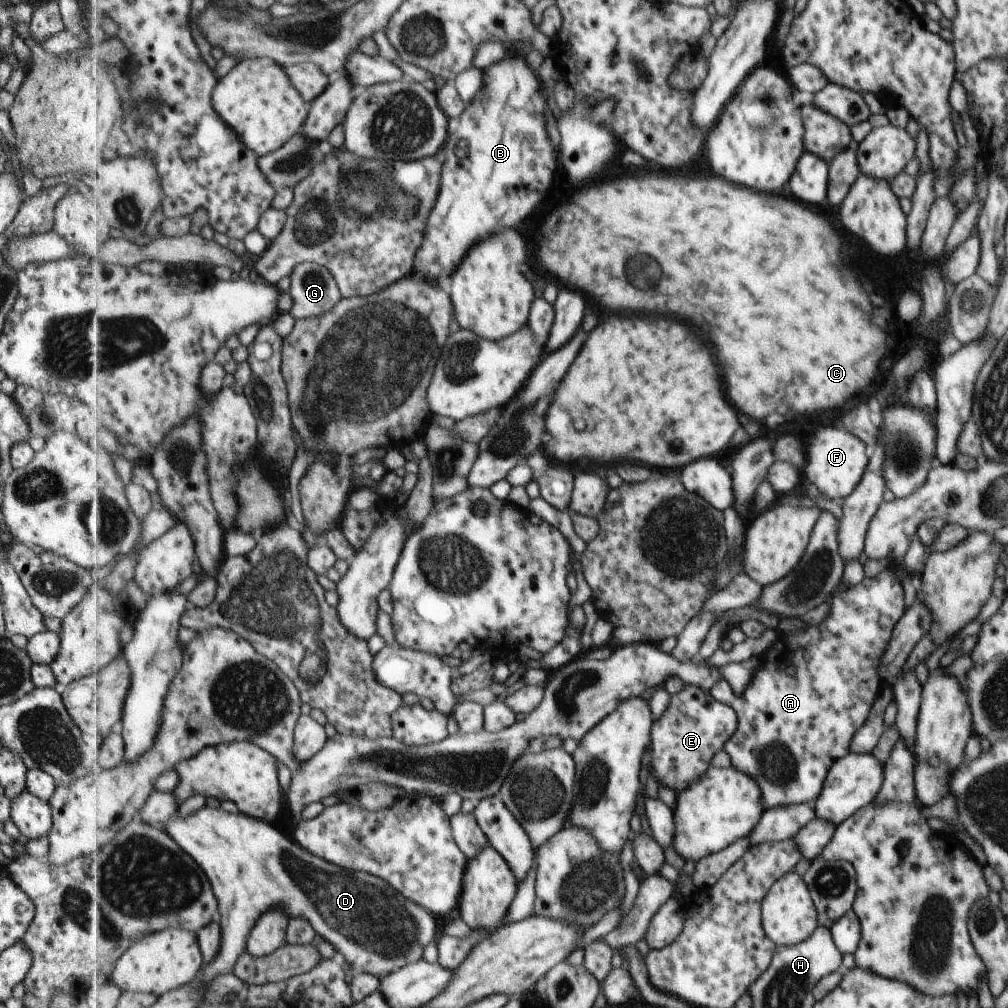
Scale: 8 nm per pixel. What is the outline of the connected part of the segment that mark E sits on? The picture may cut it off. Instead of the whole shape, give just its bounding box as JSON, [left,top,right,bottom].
[651,684,738,792]

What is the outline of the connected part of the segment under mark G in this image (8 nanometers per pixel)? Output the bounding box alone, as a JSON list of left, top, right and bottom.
[288,263,342,320]

